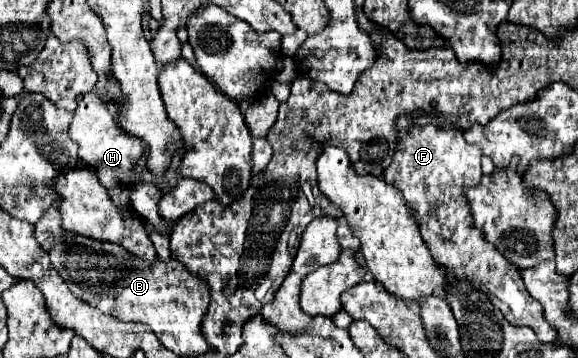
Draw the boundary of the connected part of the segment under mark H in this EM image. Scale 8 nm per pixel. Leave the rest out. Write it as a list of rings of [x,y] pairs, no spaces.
[[[95,92],[77,96],[77,110],[75,110],[73,122],[69,126],[69,138],[79,146],[79,160],[87,168],[97,172],[97,178],[101,180],[101,184],[105,188],[129,184],[129,172],[133,170],[133,166],[137,164],[137,160],[143,152],[141,140],[117,130],[109,108],[97,98]]]

